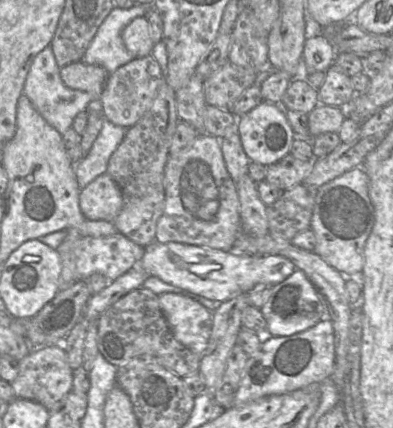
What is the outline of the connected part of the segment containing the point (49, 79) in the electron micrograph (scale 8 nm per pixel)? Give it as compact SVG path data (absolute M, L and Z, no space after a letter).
M50 45L40 51L31 63L24 83L23 94L31 101L39 114L60 134L72 127L75 116L86 111L92 96L80 90L67 87L60 77L60 68L56 63L53 50Z

